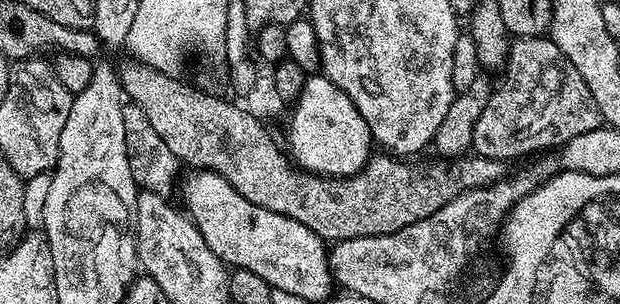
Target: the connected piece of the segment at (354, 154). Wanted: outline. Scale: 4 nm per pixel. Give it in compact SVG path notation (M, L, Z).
M321 74L307 75L304 90L292 109L288 152L293 163L303 172L345 178L355 176L365 167L372 155L370 127L364 122L360 110L352 106L352 98L348 98L340 86Z

